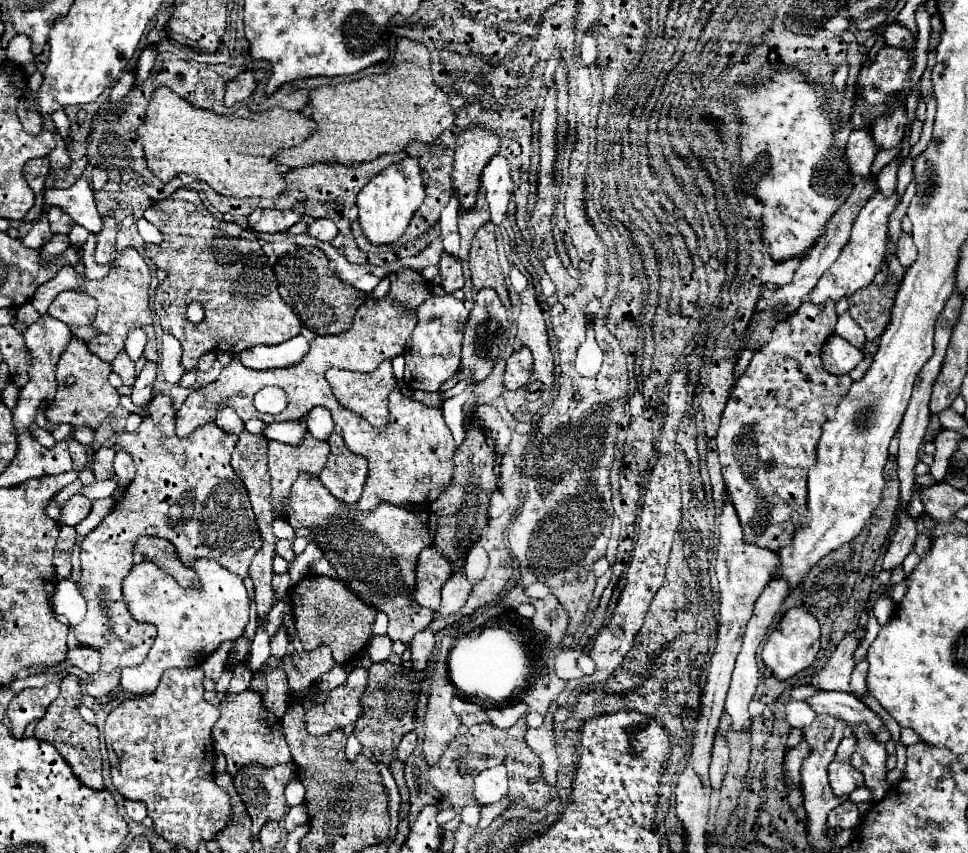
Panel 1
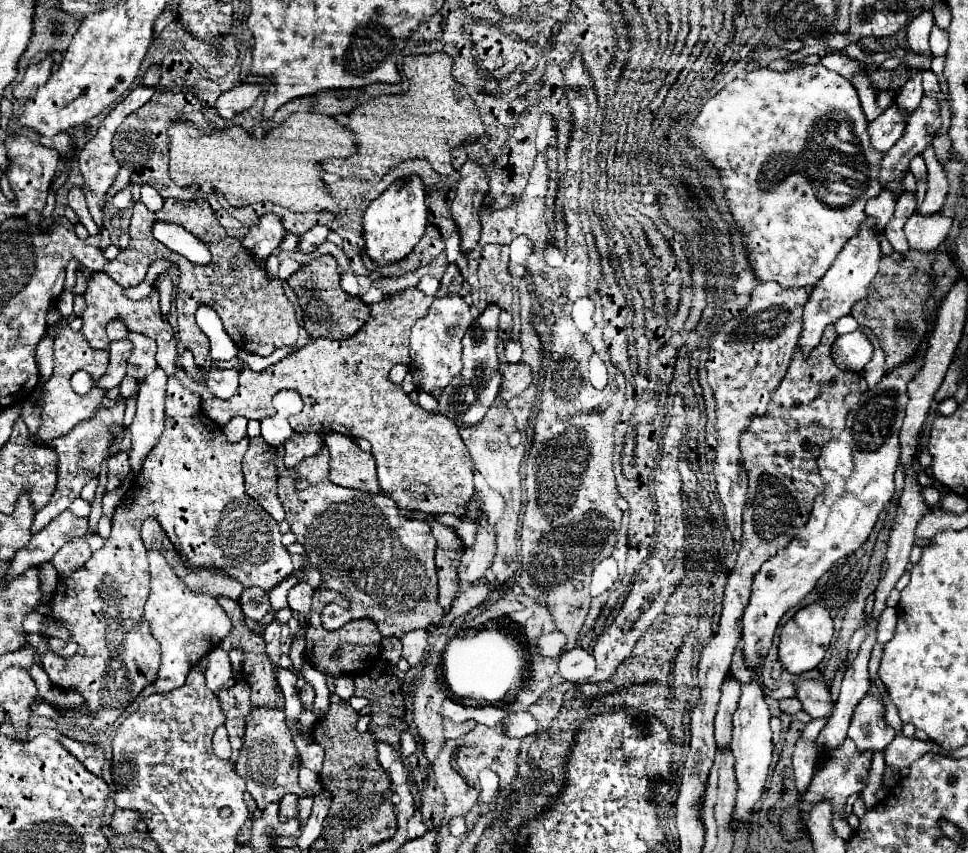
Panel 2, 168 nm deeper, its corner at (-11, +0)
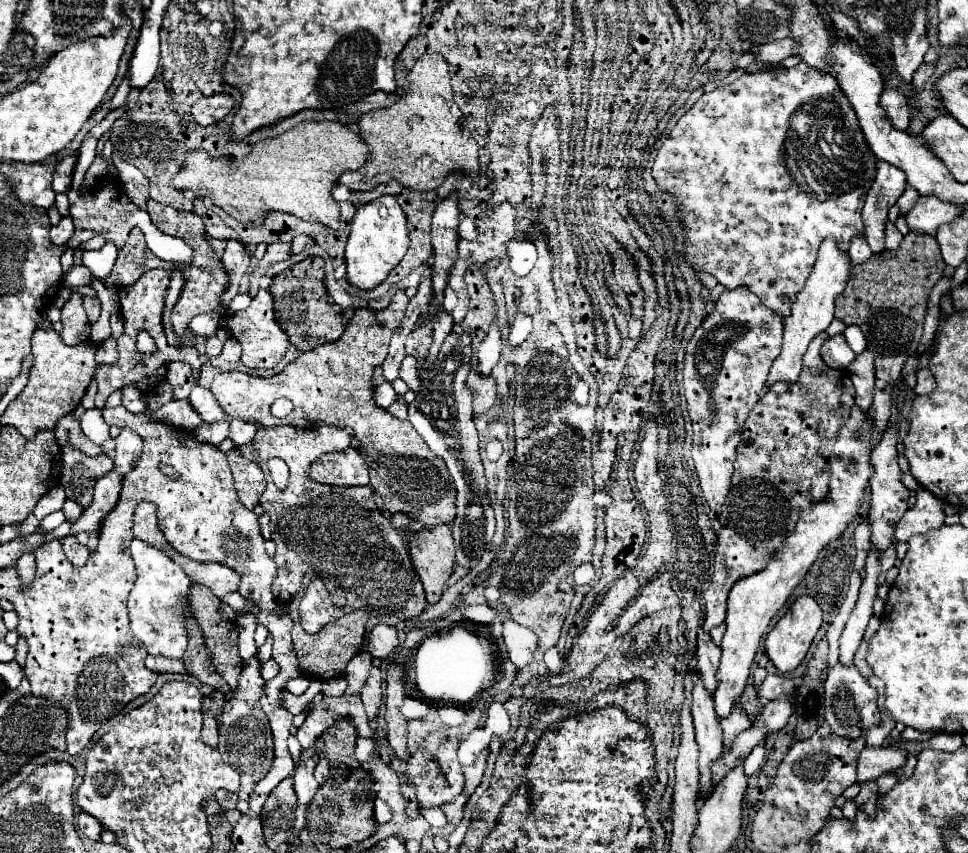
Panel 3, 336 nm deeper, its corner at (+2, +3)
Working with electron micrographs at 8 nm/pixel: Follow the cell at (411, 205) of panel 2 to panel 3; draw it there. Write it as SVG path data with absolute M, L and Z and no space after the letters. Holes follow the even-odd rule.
M387 194L373 202L361 204L351 220L351 232L345 250L347 280L361 290L375 288L401 262L401 258L407 254L407 248L409 248L407 218L397 202L397 196Z

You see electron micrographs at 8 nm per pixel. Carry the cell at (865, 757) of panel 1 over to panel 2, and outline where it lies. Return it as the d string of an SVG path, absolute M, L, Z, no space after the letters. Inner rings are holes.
M866 693L854 709L848 737L860 751L884 751L894 735L896 731L884 721L884 701Z

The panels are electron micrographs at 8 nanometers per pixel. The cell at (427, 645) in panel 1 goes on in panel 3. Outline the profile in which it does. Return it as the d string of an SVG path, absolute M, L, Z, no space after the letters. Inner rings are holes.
M379 624L377 628L373 628L373 632L365 634L363 650L367 650L375 658L387 658L397 646L399 646L397 628Z

